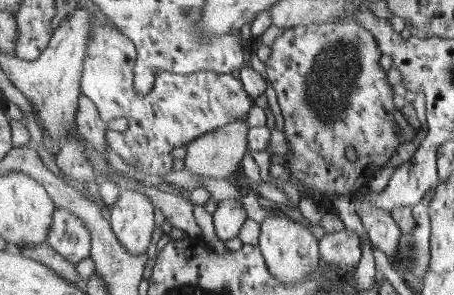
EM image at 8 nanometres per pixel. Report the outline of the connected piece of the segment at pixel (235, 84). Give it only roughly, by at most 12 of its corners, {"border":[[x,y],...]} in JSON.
{"border":[[96,19],[81,91],[111,150],[168,175],[172,149],[248,115],[240,78],[154,71],[135,90],[135,43]]}

